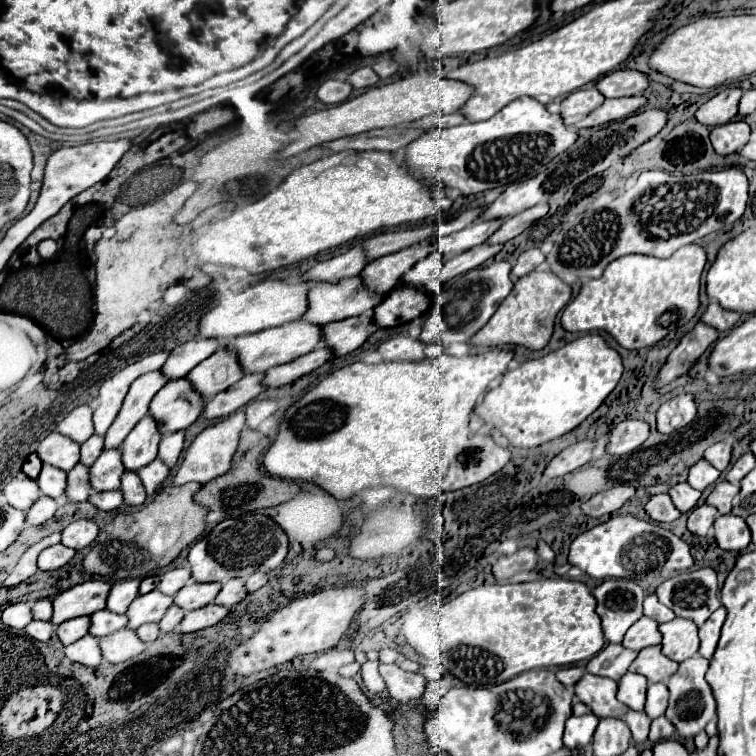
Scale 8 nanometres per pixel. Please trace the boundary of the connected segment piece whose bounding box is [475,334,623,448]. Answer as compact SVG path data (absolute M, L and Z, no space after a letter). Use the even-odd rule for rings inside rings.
M585 334L579 336L577 340L561 346L559 350L537 358L537 360L527 360L519 368L509 370L501 384L493 390L487 392L483 398L483 404L475 406L475 414L483 418L485 422L491 422L495 428L501 430L515 448L533 448L539 444L545 444L553 438L559 438L579 426L587 416L591 416L603 400L615 390L623 376L623 358L617 350L613 350L601 334Z

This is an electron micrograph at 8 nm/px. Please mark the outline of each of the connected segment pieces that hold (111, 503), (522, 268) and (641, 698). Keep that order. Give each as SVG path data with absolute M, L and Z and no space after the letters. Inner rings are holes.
M113 490L113 492L93 492L89 496L89 502L97 510L117 510L123 504L123 494L119 490Z
M529 248L529 250L525 250L525 252L519 256L517 264L513 266L513 272L511 272L513 278L521 278L521 276L533 272L543 260L545 260L545 256L543 256L543 252L541 252L539 248Z
M627 672L619 680L617 698L623 704L627 704L629 708L633 708L633 710L643 710L643 706L645 706L645 692L647 692L647 680L641 674Z

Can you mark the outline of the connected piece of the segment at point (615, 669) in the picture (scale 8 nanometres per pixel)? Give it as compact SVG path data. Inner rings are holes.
M607 644L601 652L597 652L587 662L587 672L619 680L629 670L635 658L637 658L637 652L625 648L623 644Z

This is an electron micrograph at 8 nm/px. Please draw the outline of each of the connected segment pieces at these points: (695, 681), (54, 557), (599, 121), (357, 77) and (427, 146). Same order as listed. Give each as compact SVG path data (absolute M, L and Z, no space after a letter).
M693 656L685 662L679 664L679 670L671 676L669 680L669 706L665 710L665 718L669 718L669 722L675 726L677 734L681 738L693 738L697 736L701 730L705 730L707 722L717 714L717 704L715 704L715 696L711 686L705 680L705 672L709 668L709 660L705 660L703 656Z
M55 544L45 548L39 554L39 570L59 570L61 566L65 566L71 558L75 556L75 550L63 546L63 544Z
M631 96L631 98L609 98L605 100L597 110L587 114L583 120L579 120L575 126L577 128L593 128L593 126L603 126L615 120L623 120L637 110L641 110L647 104L647 98L641 96Z
M365 66L365 68L355 70L349 76L349 82L353 84L353 88L371 88L371 86L375 86L379 82L379 76L373 72L373 68Z
M525 96L509 102L489 120L423 132L407 146L407 166L437 178L445 188L459 188L469 196L489 188L517 184L527 176L531 178L543 168L543 162L547 166L555 156L565 152L577 136L579 130L565 126L561 114L551 114L545 104Z

